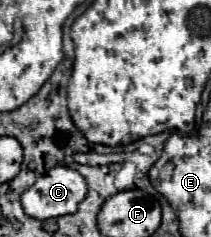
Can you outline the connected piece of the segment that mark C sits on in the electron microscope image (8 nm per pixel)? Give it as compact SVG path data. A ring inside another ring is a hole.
M58 166L46 172L30 186L20 202L28 216L48 220L54 216L72 214L86 196L86 180L72 168Z

